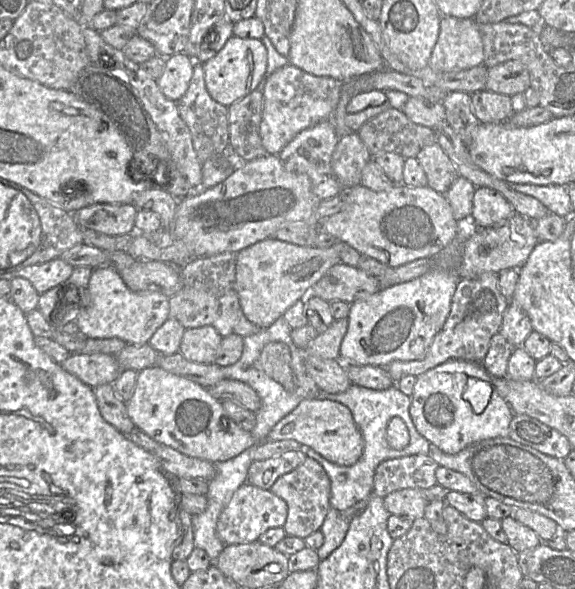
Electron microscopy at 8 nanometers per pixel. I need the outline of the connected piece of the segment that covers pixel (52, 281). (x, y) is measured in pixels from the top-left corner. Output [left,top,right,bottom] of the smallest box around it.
[16,258,74,294]

